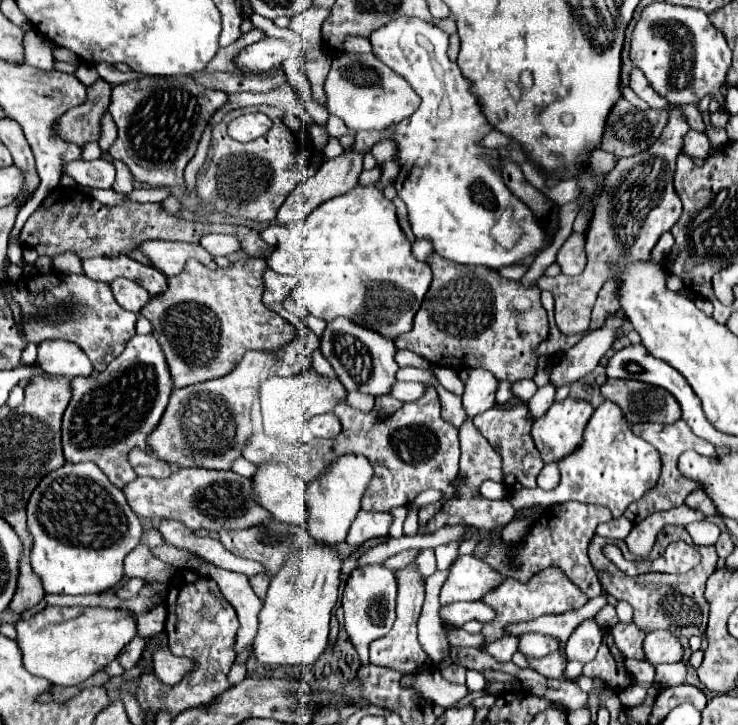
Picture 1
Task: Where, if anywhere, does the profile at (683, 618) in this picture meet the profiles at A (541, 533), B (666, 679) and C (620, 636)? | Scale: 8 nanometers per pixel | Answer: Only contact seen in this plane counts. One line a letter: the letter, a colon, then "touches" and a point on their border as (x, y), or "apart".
A: touches (593, 565)
B: apart
C: touches (639, 627)

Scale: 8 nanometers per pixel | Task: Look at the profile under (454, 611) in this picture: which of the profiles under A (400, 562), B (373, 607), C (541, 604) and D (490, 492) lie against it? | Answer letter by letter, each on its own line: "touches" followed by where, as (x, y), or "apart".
A: apart
B: apart
C: touches (492, 609)
D: apart

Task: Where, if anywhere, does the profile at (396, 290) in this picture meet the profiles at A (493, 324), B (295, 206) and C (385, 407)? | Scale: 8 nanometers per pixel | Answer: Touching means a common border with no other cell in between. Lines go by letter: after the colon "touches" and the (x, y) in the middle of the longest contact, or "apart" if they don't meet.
A: touches (422, 301)
B: touches (330, 199)
C: apart

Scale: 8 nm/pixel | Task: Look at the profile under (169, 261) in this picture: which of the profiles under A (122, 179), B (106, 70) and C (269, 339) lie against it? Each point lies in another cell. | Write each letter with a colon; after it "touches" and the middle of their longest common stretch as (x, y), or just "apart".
A: apart
B: apart
C: touches (194, 259)

